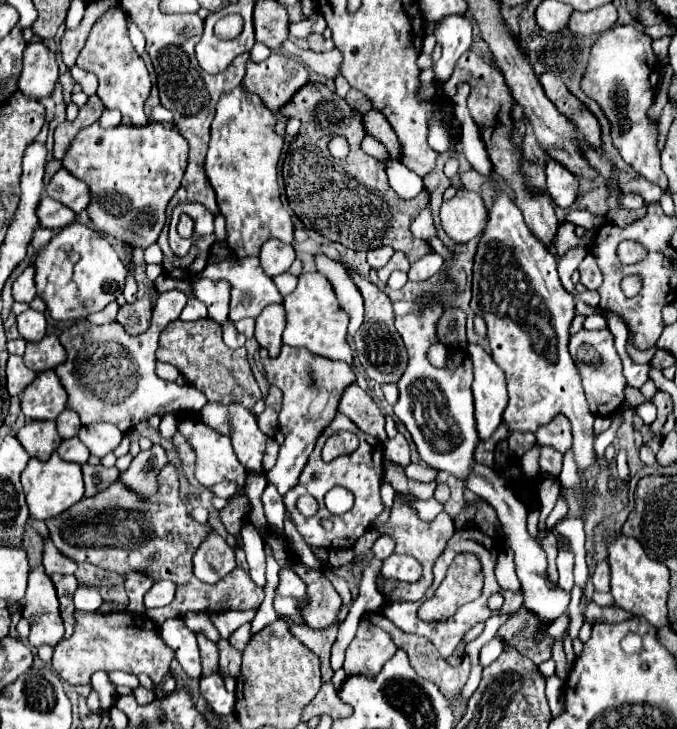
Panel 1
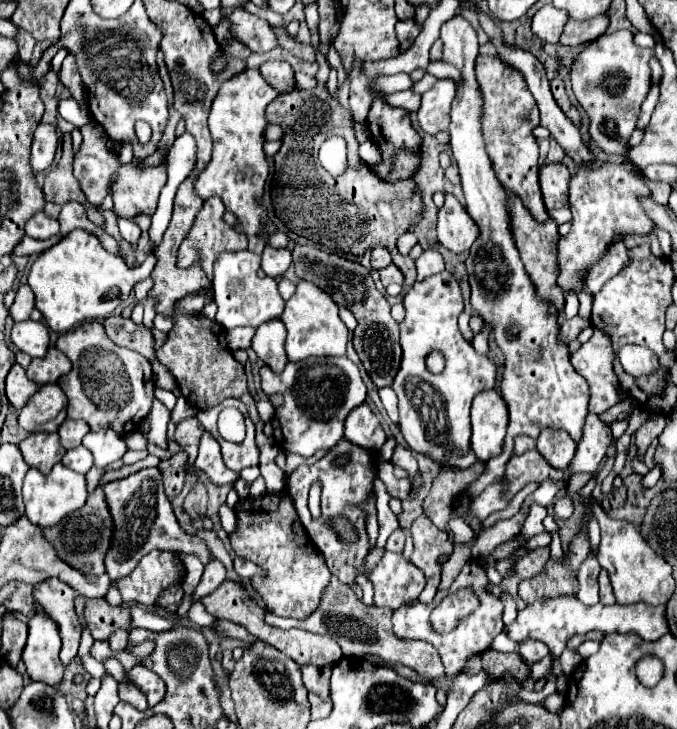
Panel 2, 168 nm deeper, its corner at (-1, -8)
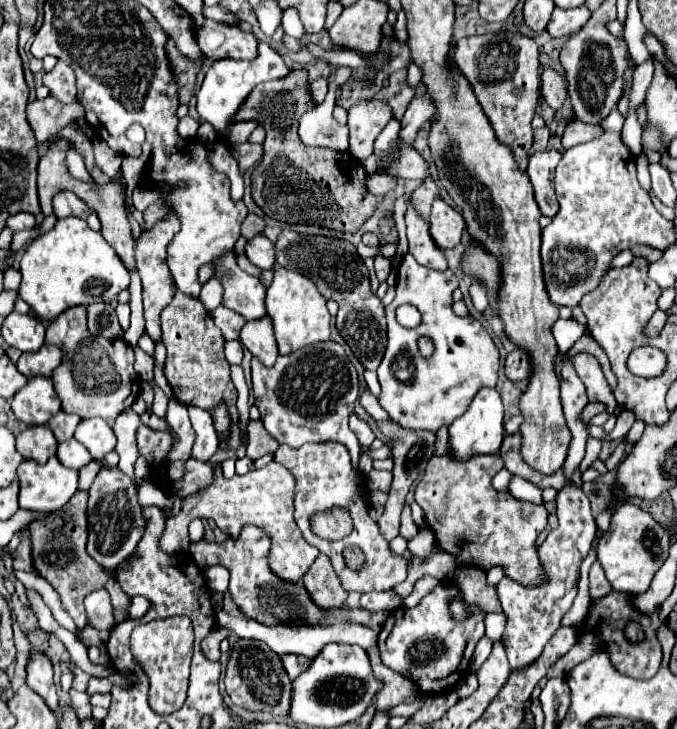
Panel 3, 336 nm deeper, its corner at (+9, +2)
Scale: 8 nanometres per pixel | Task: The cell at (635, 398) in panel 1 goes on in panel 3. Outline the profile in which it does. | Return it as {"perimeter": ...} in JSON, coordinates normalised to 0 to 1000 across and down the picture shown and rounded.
{"perimeter":[[[870,551],[863,562],[860,564],[860,578],[866,579],[867,582],[871,576],[885,567],[894,565],[895,557],[886,551]]]}

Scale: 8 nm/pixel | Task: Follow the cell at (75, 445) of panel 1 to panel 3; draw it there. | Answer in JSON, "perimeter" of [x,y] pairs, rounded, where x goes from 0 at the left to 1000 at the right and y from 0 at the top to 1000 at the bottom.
{"perimeter":[[[103,601],[86,612],[86,631],[100,642],[118,645],[121,639],[127,639],[136,631],[136,626],[112,601]]]}

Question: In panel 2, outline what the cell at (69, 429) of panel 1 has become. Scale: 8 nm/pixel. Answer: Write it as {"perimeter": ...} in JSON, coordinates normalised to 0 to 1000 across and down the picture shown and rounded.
{"perimeter":[[[97,576],[89,587],[86,587],[86,598],[89,598],[89,609],[103,617],[121,609],[121,601],[133,593],[130,582],[124,582],[124,576]]]}

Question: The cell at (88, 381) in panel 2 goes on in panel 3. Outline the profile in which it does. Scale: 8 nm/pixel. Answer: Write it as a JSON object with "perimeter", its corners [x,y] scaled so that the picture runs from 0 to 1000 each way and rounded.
{"perimeter":[[[109,420],[92,428],[68,453],[68,469],[89,475],[95,491],[77,510],[80,532],[92,551],[95,565],[115,568],[118,573],[151,573],[168,584],[171,571],[198,554],[207,535],[204,513],[198,510],[198,483],[183,466],[157,466],[136,461],[127,450],[127,422]]]}

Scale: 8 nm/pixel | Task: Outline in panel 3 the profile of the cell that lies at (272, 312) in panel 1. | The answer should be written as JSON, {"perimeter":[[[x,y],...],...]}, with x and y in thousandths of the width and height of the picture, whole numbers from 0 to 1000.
{"perimeter":[[[399,433],[363,442],[355,455],[355,466],[372,483],[372,488],[378,488],[390,502],[405,502],[411,491],[411,477]]]}

